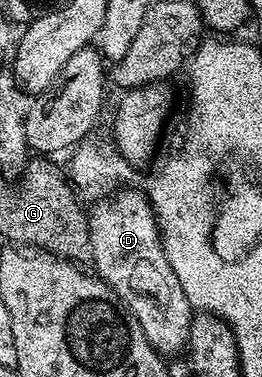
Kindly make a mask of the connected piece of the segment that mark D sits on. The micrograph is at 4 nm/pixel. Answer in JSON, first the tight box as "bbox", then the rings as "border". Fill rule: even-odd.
{"bbox":[88,190,194,356],"border":[[[136,190],[119,191],[120,199],[117,202],[108,202],[112,200],[100,200],[95,203],[96,206],[90,210],[88,214],[88,227],[90,228],[90,244],[92,245],[92,261],[95,273],[101,278],[110,289],[115,292],[116,297],[123,309],[127,313],[134,316],[134,320],[138,320],[138,324],[142,324],[142,332],[146,332],[146,340],[150,340],[150,344],[162,356],[176,356],[181,353],[188,345],[188,337],[190,336],[190,324],[194,317],[194,311],[190,300],[186,296],[186,292],[182,292],[182,284],[178,284],[178,276],[174,276],[174,268],[170,268],[170,260],[166,260],[166,252],[164,251],[164,243],[160,240],[160,226],[156,223],[156,214],[152,210],[152,203],[148,201],[147,193]]]}

